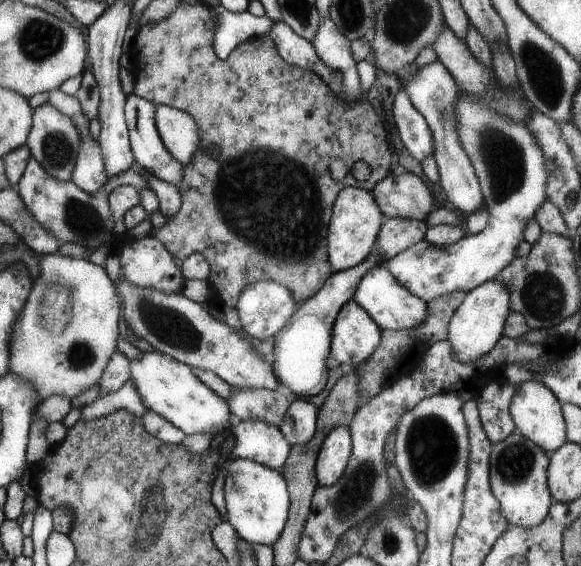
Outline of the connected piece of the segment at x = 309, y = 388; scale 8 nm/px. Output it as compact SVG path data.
M369 255L363 263L359 263L353 269L341 271L331 275L319 295L313 295L311 299L303 301L299 305L299 309L289 317L289 323L285 325L283 331L279 331L275 335L275 353L271 355L273 361L273 369L275 375L279 377L279 381L289 387L289 391L293 395L299 397L313 397L315 391L323 385L323 381L327 379L327 359L331 355L331 329L333 329L333 321L339 313L339 309L345 303L353 301L353 291L363 275L363 271L367 271L369 267L375 265L375 257Z

